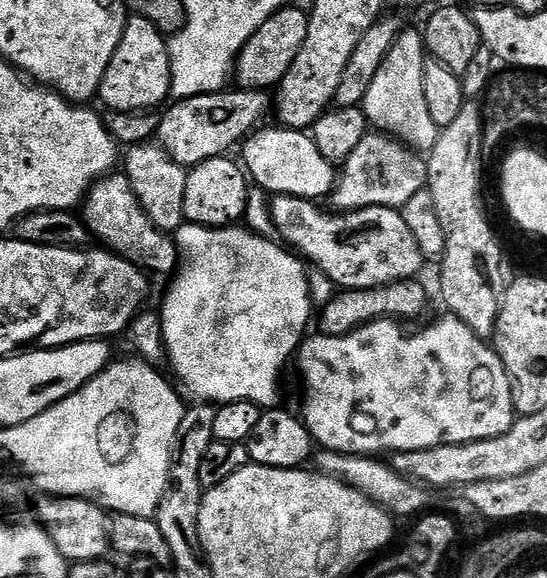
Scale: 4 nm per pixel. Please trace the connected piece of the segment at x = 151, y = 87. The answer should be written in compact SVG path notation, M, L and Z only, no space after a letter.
M128 16L121 43L117 51L113 51L109 67L105 67L105 75L97 94L98 100L103 100L108 110L130 113L158 110L158 105L162 106L171 97L171 64L167 42L168 38L159 33L157 27L149 23L149 19Z

